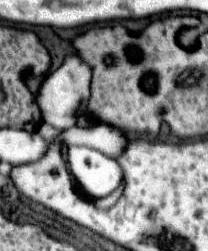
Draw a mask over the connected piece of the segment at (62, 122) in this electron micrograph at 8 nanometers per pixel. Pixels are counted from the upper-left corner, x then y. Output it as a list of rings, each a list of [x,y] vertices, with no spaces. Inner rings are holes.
[[[72,54],[56,72],[44,78],[36,94],[36,104],[46,124],[54,126],[56,130],[66,130],[76,124],[76,114],[86,106],[88,98],[90,98],[90,66]]]

